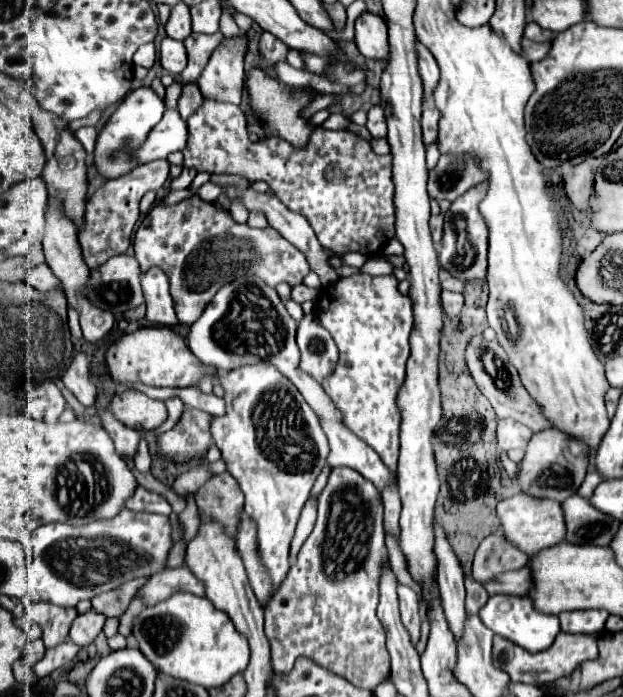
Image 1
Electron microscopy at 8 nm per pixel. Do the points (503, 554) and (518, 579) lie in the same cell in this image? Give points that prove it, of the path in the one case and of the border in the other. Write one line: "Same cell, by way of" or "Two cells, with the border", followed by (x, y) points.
Two cells, with the border (484, 585), (502, 573), (520, 570), (529, 565)

